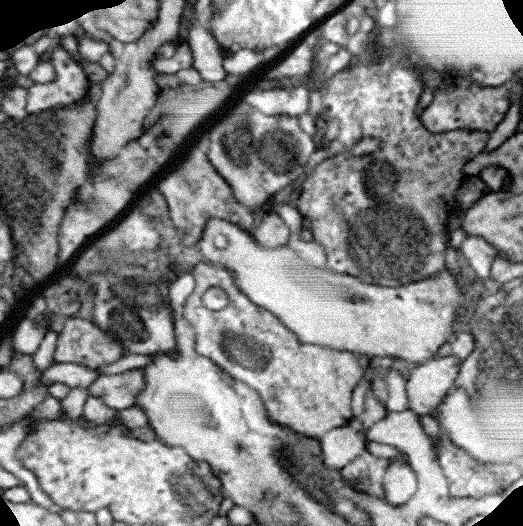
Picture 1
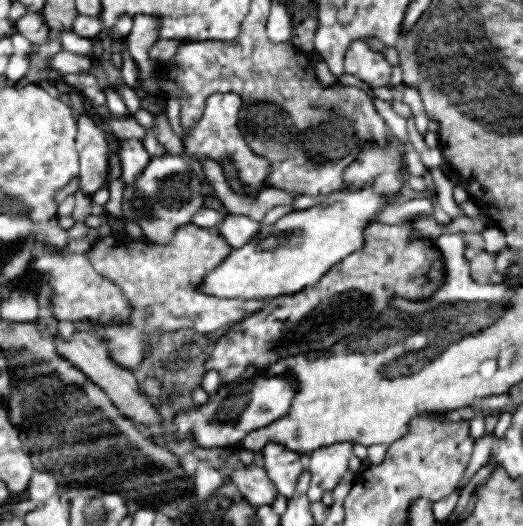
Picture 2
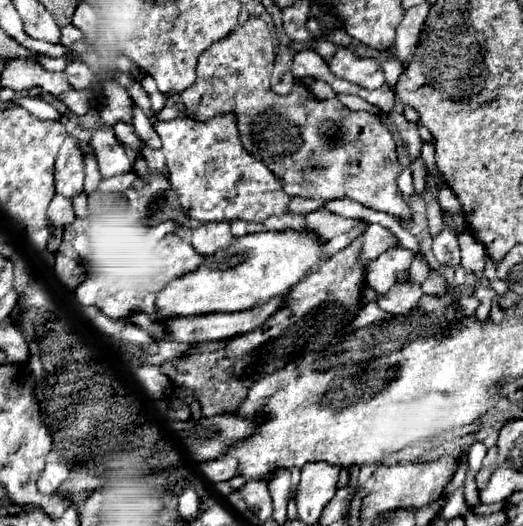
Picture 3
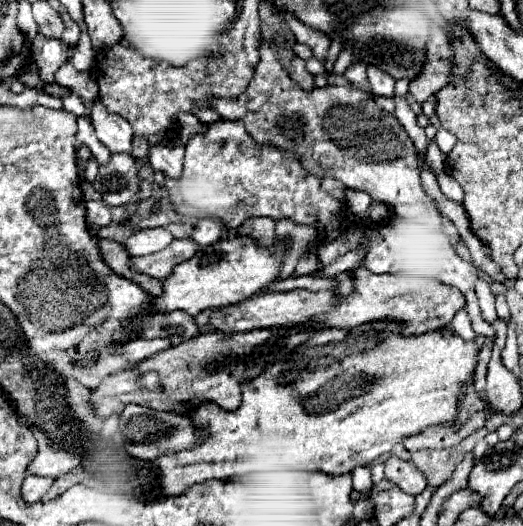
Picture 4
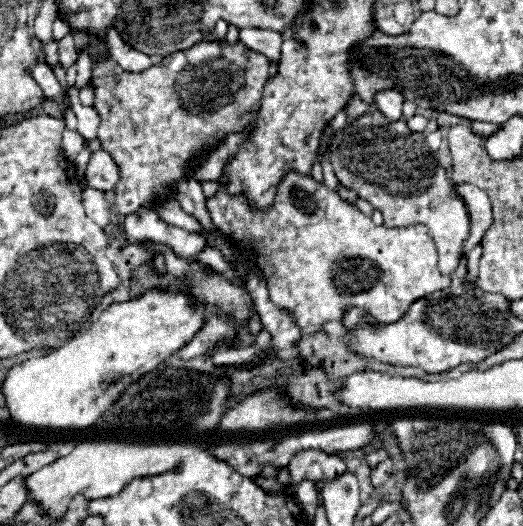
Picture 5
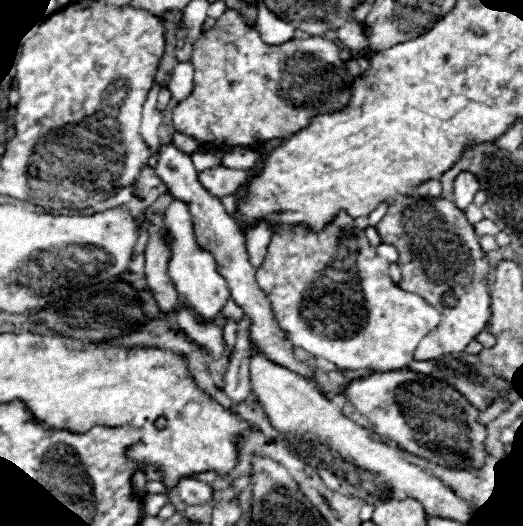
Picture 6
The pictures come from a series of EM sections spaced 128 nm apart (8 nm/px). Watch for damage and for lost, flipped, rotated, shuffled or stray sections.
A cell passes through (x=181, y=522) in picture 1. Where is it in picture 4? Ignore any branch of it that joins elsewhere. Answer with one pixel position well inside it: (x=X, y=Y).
(x=402, y=472)

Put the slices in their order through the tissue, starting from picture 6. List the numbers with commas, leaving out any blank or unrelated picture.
6, 5, 4, 3, 2, 1

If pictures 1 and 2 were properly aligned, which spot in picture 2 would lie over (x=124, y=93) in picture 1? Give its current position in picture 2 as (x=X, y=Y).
(x=32, y=314)

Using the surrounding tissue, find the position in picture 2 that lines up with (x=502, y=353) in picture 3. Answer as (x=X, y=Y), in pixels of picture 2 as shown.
(x=513, y=343)

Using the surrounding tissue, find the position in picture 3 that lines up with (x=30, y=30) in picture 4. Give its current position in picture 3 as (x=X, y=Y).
(x=21, y=38)

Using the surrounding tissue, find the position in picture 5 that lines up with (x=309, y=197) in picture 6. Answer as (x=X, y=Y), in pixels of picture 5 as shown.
(x=264, y=195)

